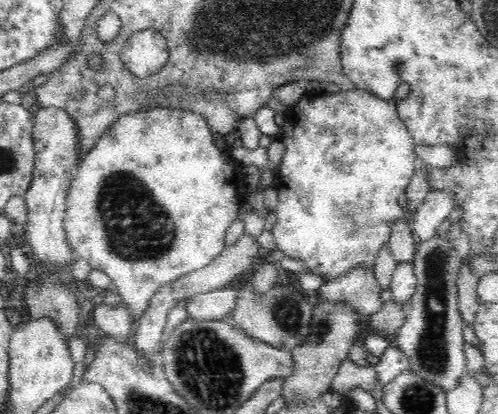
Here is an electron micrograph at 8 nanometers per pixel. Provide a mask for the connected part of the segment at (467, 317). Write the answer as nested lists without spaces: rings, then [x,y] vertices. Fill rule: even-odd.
[[[467,262],[461,264],[457,280],[458,308],[464,323],[469,327],[472,327],[476,310],[482,307],[481,304],[478,304],[478,300],[476,300],[476,284],[478,284],[479,278],[472,273]]]

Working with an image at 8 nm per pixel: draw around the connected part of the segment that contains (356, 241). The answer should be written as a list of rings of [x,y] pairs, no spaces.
[[[358,88],[336,93],[313,91],[302,96],[300,102],[290,108],[286,130],[288,135],[286,138],[282,138],[284,145],[286,145],[286,152],[284,152],[283,160],[278,166],[276,182],[274,183],[276,190],[279,192],[279,203],[270,220],[270,224],[273,227],[271,231],[277,247],[286,252],[286,255],[289,257],[302,259],[307,264],[309,272],[323,276],[325,283],[342,276],[344,272],[348,272],[354,266],[362,266],[362,264],[375,266],[380,250],[390,240],[389,230],[391,222],[394,219],[406,220],[405,216],[403,216],[403,207],[397,204],[397,200],[404,196],[406,187],[411,183],[412,176],[418,167],[414,149],[416,144],[408,134],[405,123],[402,122],[397,113],[396,103],[384,100],[370,91]]]

